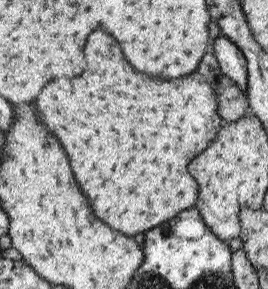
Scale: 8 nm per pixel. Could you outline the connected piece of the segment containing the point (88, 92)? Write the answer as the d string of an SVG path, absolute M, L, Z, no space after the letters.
M94 30L88 38L86 38L86 44L84 44L84 60L86 60L86 68L88 72L82 72L80 76L72 78L72 80L66 80L66 78L60 78L60 80L52 80L50 84L46 84L42 88L42 92L38 94L36 98L36 116L38 116L38 122L42 122L48 132L58 140L58 144L62 144L62 150L66 152L68 160L70 160L70 168L72 168L72 176L78 184L78 188L82 190L82 194L86 196L88 200L88 206L90 210L94 212L94 216L98 216L98 220L102 220L104 224L110 226L122 234L133 237L134 234L144 233L150 228L154 228L157 224L162 224L166 220L174 218L180 211L186 210L193 206L196 202L198 194L198 184L186 172L186 164L198 154L202 152L210 141L214 139L214 135L218 132L218 129L222 126L223 121L217 113L217 98L216 90L212 90L210 84L206 84L206 80L202 80L201 76L196 74L196 71L192 74L184 76L184 78L176 78L176 80L156 80L156 78L148 78L144 74L138 74L136 70L132 70L118 44L106 36L102 30Z

